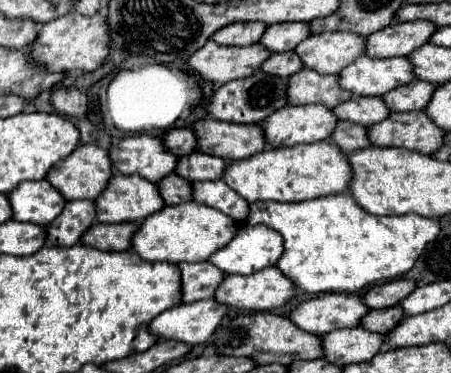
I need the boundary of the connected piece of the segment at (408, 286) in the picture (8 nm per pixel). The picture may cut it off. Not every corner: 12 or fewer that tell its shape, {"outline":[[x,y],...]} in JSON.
{"outline":[[394,279],[374,285],[364,303],[370,309],[386,309],[406,299],[418,283]]}

